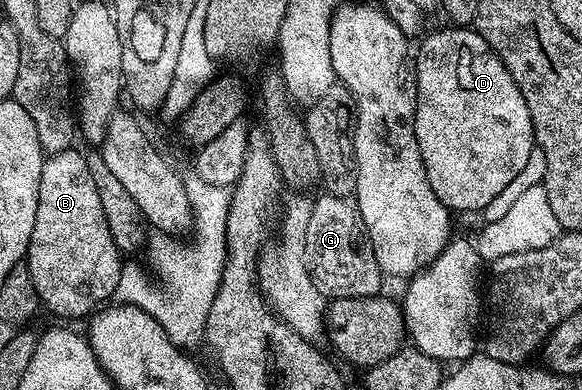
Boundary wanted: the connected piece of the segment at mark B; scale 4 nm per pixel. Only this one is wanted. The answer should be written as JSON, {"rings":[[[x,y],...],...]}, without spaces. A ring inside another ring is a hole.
{"rings":[[[72,148],[46,156],[42,160],[39,207],[35,211],[35,231],[31,231],[27,264],[31,271],[31,283],[35,283],[38,302],[44,308],[46,305],[57,317],[88,318],[94,310],[106,304],[104,301],[108,297],[112,298],[116,294],[119,275],[123,268],[123,255],[115,247],[111,231],[107,231],[107,218],[103,216],[103,207],[99,204],[99,191],[95,191],[95,179],[91,179],[85,153],[77,152],[76,148]]]}

